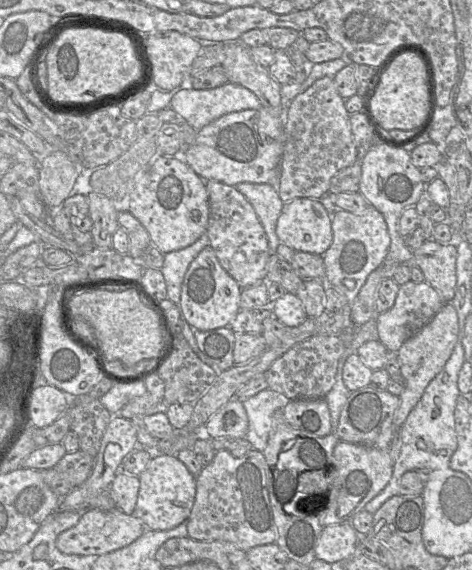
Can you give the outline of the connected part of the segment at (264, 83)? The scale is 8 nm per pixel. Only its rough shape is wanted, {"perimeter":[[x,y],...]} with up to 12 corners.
{"perimeter":[[240,41],[224,43],[229,82],[252,91],[261,106],[282,104],[281,84]]}

